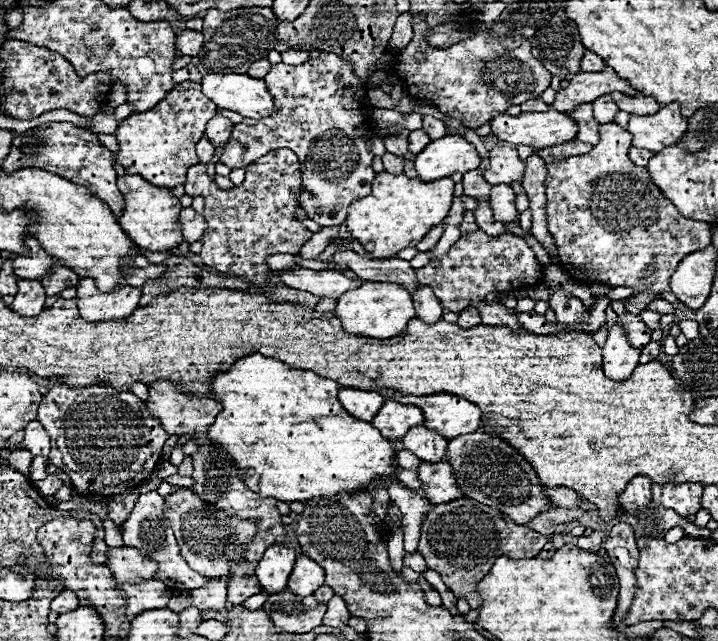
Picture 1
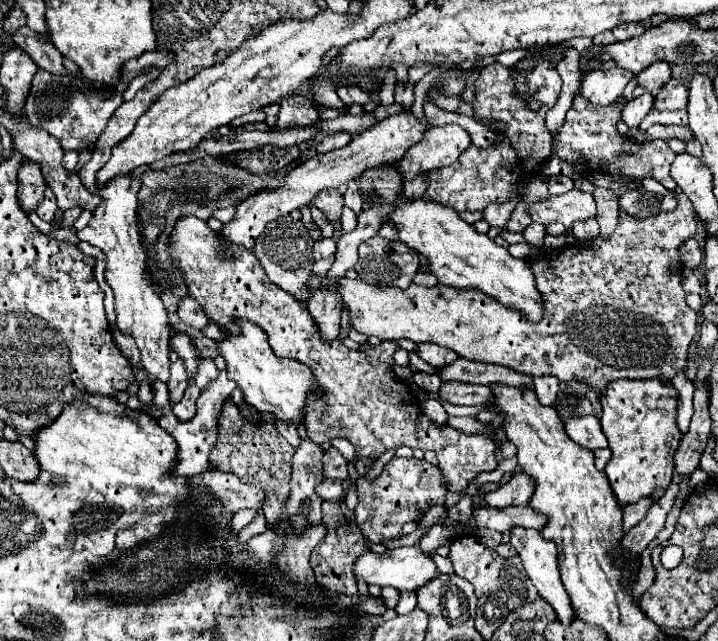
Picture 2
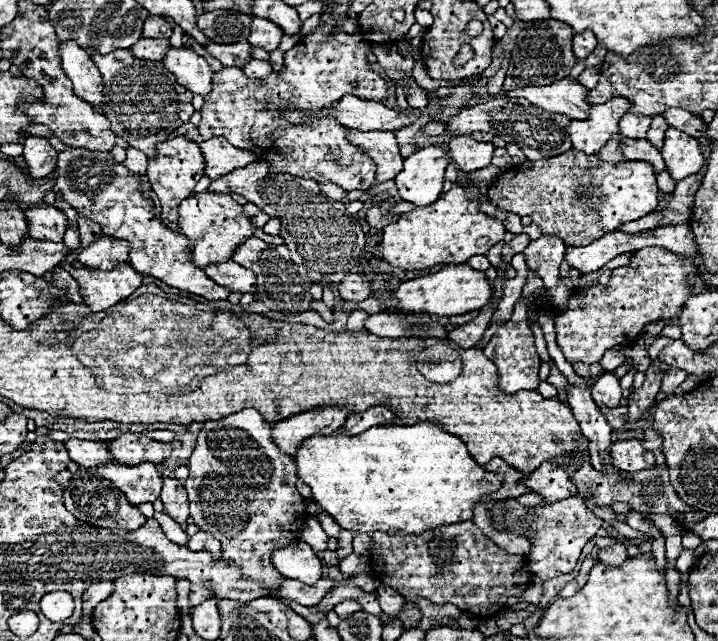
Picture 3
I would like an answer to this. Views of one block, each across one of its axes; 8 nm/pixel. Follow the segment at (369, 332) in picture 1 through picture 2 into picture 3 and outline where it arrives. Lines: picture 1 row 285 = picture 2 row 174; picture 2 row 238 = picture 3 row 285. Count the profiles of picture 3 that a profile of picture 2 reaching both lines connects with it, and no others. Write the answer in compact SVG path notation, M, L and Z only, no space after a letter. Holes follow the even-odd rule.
M460 264L460 266L444 266L436 274L402 282L400 288L396 290L396 298L400 300L400 308L404 312L412 310L412 312L428 312L436 316L458 316L484 308L492 298L492 286L484 272L474 270L468 264Z

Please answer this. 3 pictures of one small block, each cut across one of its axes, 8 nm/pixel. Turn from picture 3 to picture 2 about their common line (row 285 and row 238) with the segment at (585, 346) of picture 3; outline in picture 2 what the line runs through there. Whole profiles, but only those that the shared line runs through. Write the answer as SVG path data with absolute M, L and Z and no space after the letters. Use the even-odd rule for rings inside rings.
M678 194L678 206L672 212L660 212L646 220L636 220L620 212L616 230L608 240L596 238L592 242L568 244L562 250L552 250L552 256L534 258L532 270L536 274L536 288L544 296L544 318L540 324L528 324L520 312L500 308L496 300L480 296L480 292L460 292L436 284L434 288L410 284L406 290L394 286L372 286L362 280L338 278L334 284L328 278L312 274L308 292L324 286L336 290L342 306L348 308L350 326L366 336L380 340L408 338L412 342L434 342L450 348L468 360L494 362L530 376L556 376L562 382L588 380L596 392L618 378L662 378L672 380L678 370L686 366L688 346L694 340L698 314L688 308L686 292L680 286L680 246L696 234L696 212L688 196Z

